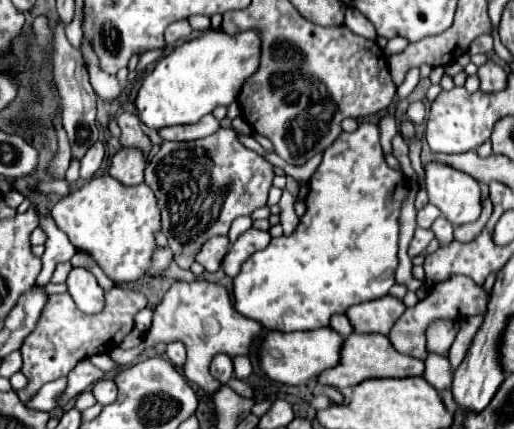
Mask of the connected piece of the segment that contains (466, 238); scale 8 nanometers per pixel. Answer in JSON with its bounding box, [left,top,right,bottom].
[455,200,493,242]

